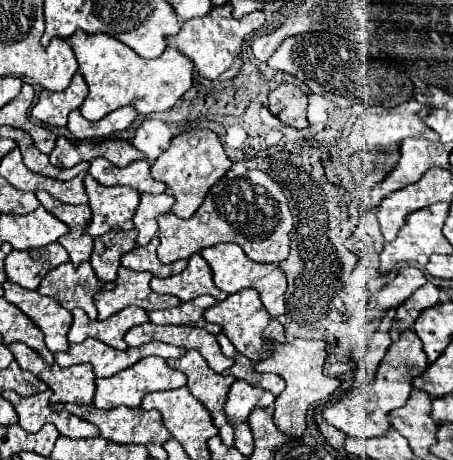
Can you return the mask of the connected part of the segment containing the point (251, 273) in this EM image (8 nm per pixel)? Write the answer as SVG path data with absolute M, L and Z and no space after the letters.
M217 243L213 247L205 247L201 251L201 257L209 263L211 271L213 271L213 281L215 285L225 291L225 293L237 293L241 289L257 289L261 295L261 303L267 309L267 313L271 317L279 317L285 313L285 289L287 289L287 281L285 281L285 273L277 267L277 265L269 265L269 263L257 263L251 261L243 249L235 243Z

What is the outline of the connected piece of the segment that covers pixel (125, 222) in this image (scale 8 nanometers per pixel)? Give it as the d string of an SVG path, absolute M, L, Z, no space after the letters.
M89 173L85 175L85 191L89 195L89 207L93 209L95 201L95 217L89 225L89 235L99 237L117 229L133 229L133 213L139 205L139 193L129 187L103 187Z

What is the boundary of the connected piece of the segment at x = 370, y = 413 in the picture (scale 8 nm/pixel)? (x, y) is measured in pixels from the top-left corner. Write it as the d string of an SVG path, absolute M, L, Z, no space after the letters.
M411 329L401 331L399 339L395 343L391 343L391 347L387 349L383 361L377 369L375 381L361 389L355 389L351 393L351 397L343 397L343 399L339 399L339 403L325 407L323 409L325 421L329 425L337 427L339 431L343 431L345 435L351 435L357 439L371 439L371 437L383 435L387 429L391 429L387 413L405 405L405 401L413 389L413 377L421 375L425 371L425 367L427 367L427 355L423 351L419 337Z

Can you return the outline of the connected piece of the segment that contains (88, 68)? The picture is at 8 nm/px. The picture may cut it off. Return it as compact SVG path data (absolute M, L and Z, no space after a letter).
M77 31L69 43L77 57L79 71L89 85L89 95L79 107L81 115L89 121L99 121L107 113L125 105L131 105L139 115L163 113L171 109L175 101L191 87L193 63L173 47L167 47L157 59L141 59L125 43L105 33L87 35Z

